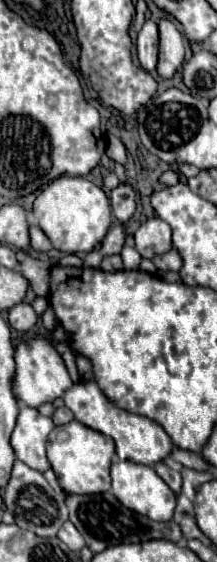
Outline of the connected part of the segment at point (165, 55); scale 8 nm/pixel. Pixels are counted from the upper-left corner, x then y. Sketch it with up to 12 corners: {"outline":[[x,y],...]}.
{"outline":[[161,19],[157,73],[171,79],[185,59],[183,35]]}

